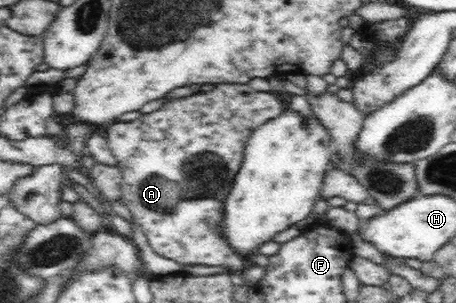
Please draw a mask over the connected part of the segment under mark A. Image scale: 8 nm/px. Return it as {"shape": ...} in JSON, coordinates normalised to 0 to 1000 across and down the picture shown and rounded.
{"shape":[[[480,277],[461,300],[434,304],[414,320],[390,320],[388,327],[368,330],[355,347],[355,356],[331,373],[311,373],[311,380],[294,399],[272,406],[248,406],[232,436],[235,469],[246,498],[246,515],[254,518],[257,548],[270,574],[270,591],[263,607],[263,657],[272,680],[281,683],[281,706],[292,706],[294,729],[307,743],[311,766],[318,772],[333,825],[357,845],[390,865],[390,871],[447,871],[447,878],[485,878],[500,888],[507,901],[529,901],[535,888],[550,878],[550,871],[535,858],[535,848],[518,845],[513,832],[500,825],[500,809],[482,792],[476,766],[482,749],[482,719],[487,696],[487,667],[500,640],[507,604],[513,601],[518,571],[526,561],[533,531],[533,508],[537,482],[553,442],[564,426],[575,422],[588,403],[605,396],[605,389],[621,383],[632,370],[632,356],[614,337],[596,304],[561,300],[546,281],[537,277]]]}

